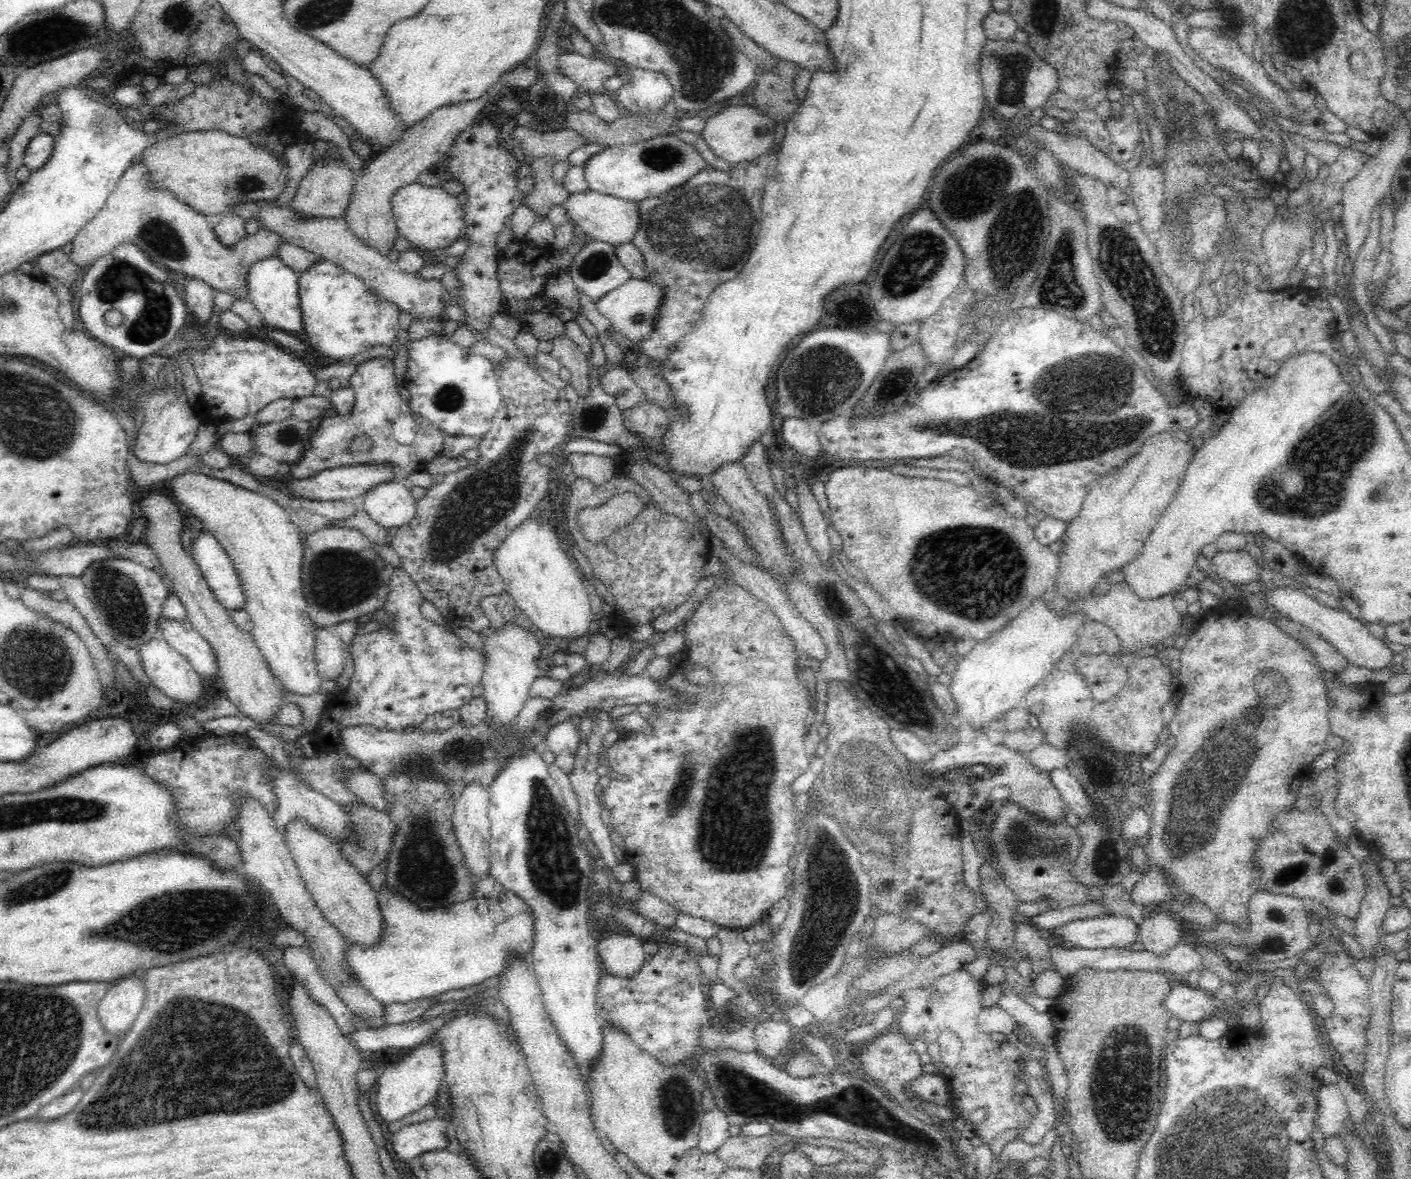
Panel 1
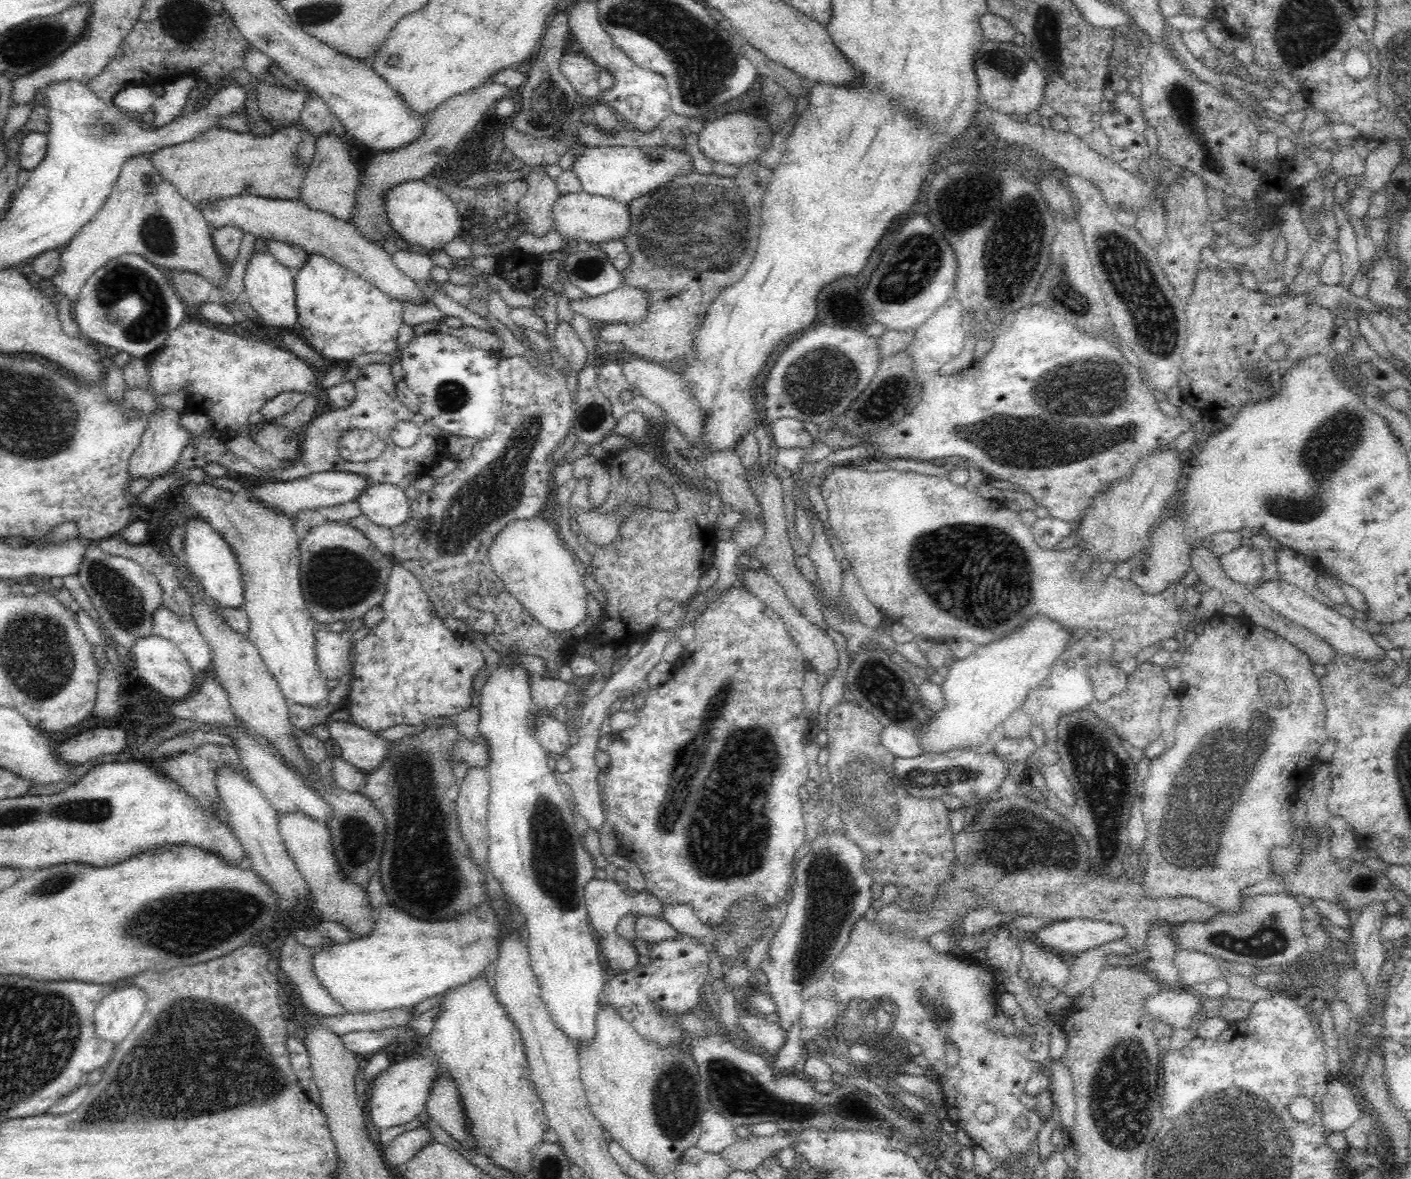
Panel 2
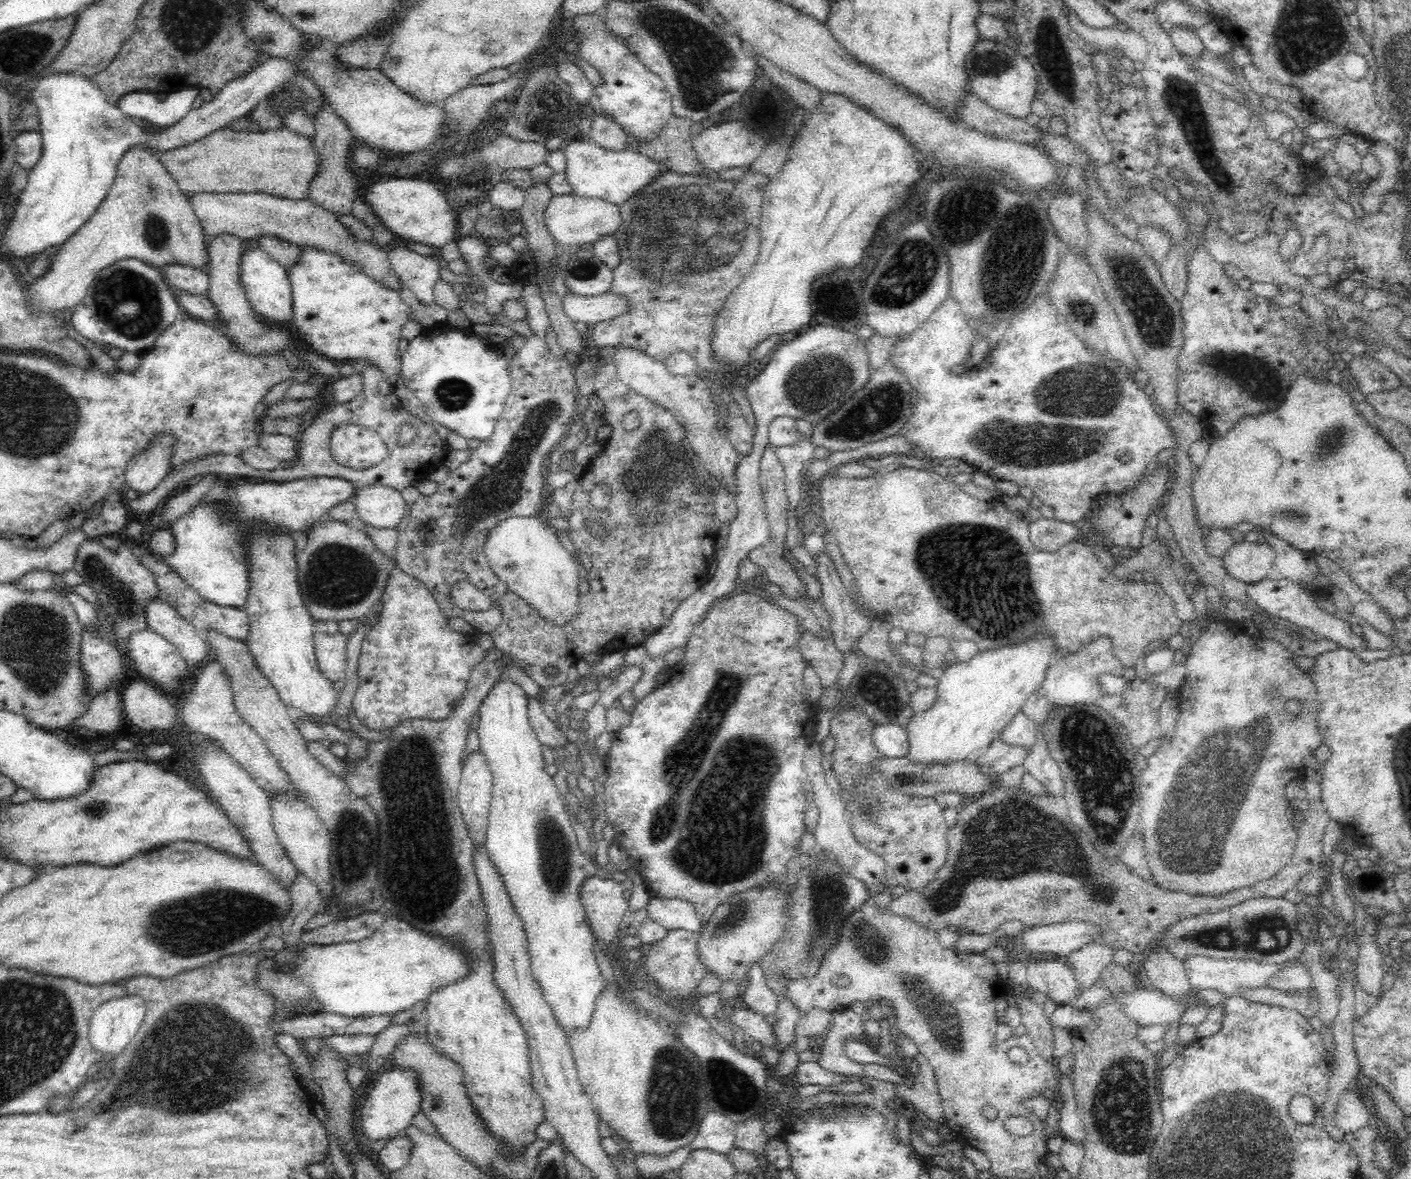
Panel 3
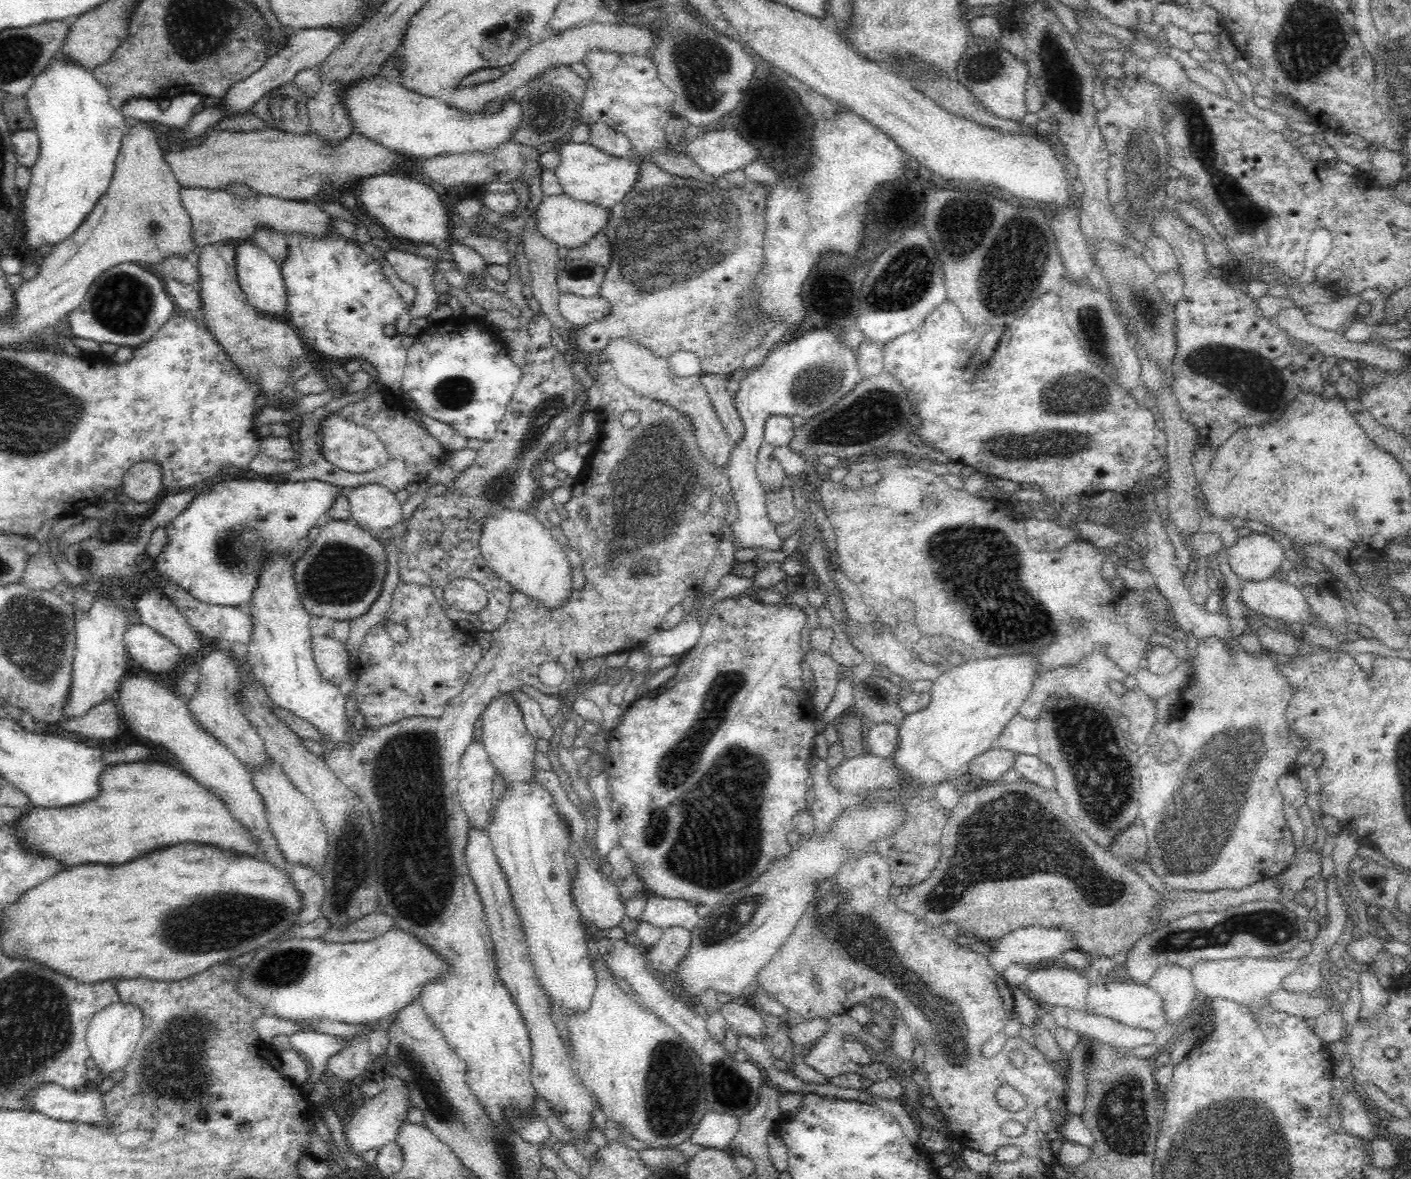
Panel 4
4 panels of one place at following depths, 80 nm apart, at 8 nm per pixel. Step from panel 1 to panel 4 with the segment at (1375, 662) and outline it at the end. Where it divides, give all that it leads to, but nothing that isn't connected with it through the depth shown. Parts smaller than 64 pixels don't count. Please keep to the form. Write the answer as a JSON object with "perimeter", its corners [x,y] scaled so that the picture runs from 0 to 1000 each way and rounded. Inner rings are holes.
{"perimeter":[[[901,490],[892,494],[881,494],[878,508],[886,517],[899,524],[920,529],[930,529],[933,526],[933,520],[928,517],[923,501],[913,494],[907,494]]]}

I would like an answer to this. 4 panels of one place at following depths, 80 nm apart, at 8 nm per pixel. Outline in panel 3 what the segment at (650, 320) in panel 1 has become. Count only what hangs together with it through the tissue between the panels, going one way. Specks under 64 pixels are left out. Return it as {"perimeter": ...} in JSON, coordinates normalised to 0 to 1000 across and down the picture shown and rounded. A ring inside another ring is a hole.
{"perimeter":[[[402,248],[398,254],[399,263],[404,269],[404,271],[413,273],[417,277],[439,268],[446,261],[444,253],[434,250],[434,249],[411,251]]]}

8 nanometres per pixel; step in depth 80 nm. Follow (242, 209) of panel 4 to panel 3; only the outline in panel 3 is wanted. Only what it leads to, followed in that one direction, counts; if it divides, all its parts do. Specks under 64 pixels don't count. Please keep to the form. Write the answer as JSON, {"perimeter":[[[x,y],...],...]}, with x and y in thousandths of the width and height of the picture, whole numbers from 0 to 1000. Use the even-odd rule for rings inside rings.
{"perimeter":[[[137,163],[137,166],[132,165],[132,169],[133,169],[137,182],[140,184],[140,187],[143,191],[143,196],[145,196],[145,201],[147,204],[150,204],[152,200],[157,198],[166,199],[172,204],[182,202],[187,198],[189,200],[196,200],[211,209],[230,210],[230,212],[233,212],[237,215],[241,215],[242,219],[247,221],[249,224],[253,224],[261,234],[264,234],[265,237],[267,237],[269,241],[273,241],[275,244],[282,247],[285,243],[287,243],[281,235],[281,232],[279,232],[279,228],[278,228],[278,225],[275,221],[275,215],[272,211],[249,200],[249,198],[240,187],[237,181],[223,173],[218,168],[206,170],[187,164]]]}

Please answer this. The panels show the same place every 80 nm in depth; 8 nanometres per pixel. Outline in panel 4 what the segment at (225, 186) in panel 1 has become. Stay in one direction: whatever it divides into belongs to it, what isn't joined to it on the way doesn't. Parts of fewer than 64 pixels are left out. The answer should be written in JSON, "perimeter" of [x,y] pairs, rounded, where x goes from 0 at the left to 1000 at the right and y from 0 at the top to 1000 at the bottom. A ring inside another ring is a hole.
{"perimeter":[[[189,109],[184,111],[152,111],[128,129],[118,129],[117,136],[128,159],[156,161],[162,156],[174,156],[184,165],[213,170],[237,157],[279,146],[283,129],[249,112],[245,119],[230,120],[224,113],[206,113]]]}

